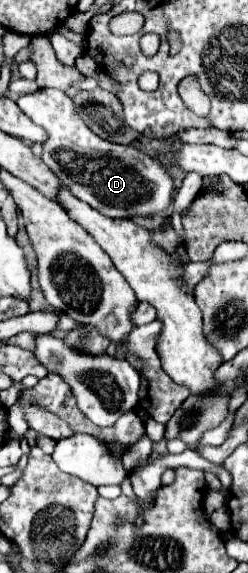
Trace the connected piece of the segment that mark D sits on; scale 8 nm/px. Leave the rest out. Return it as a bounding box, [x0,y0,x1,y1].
[16,88,172,218]

